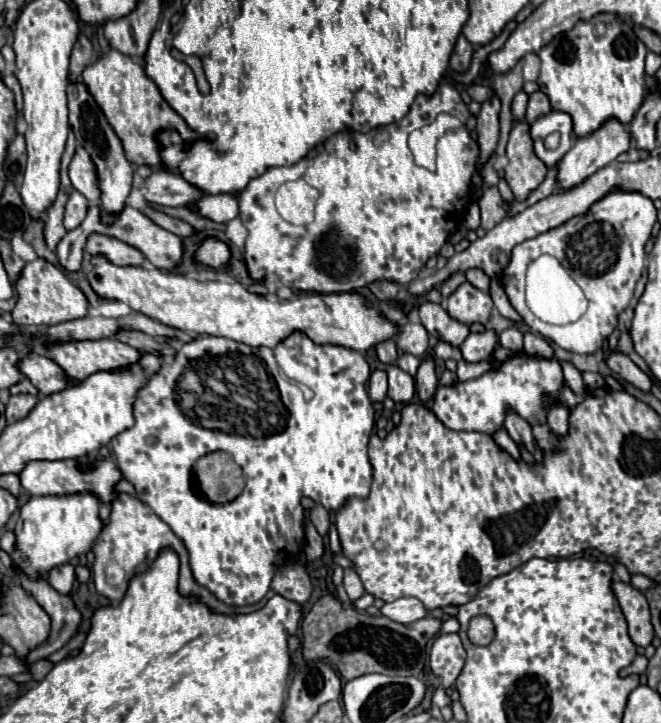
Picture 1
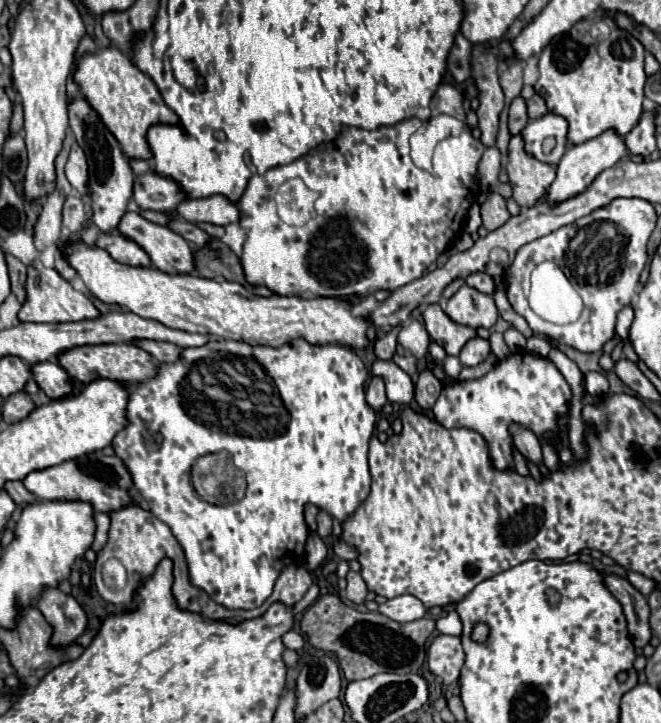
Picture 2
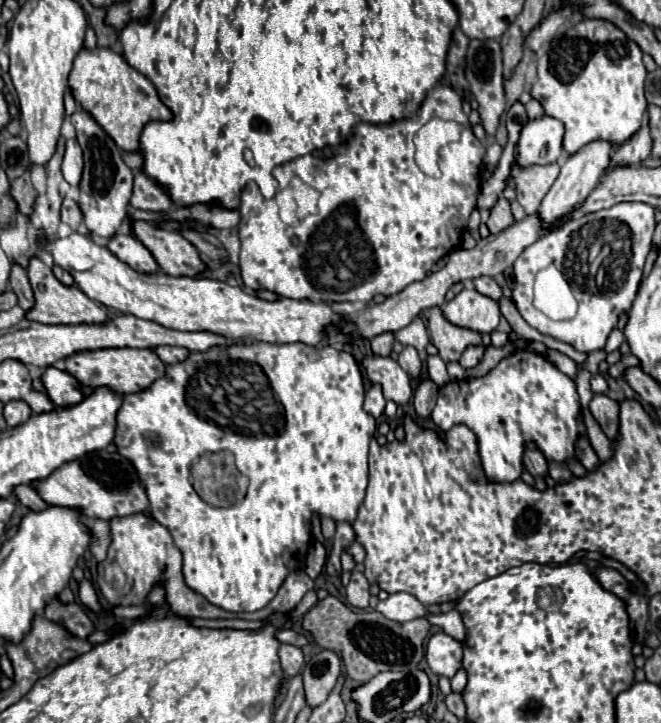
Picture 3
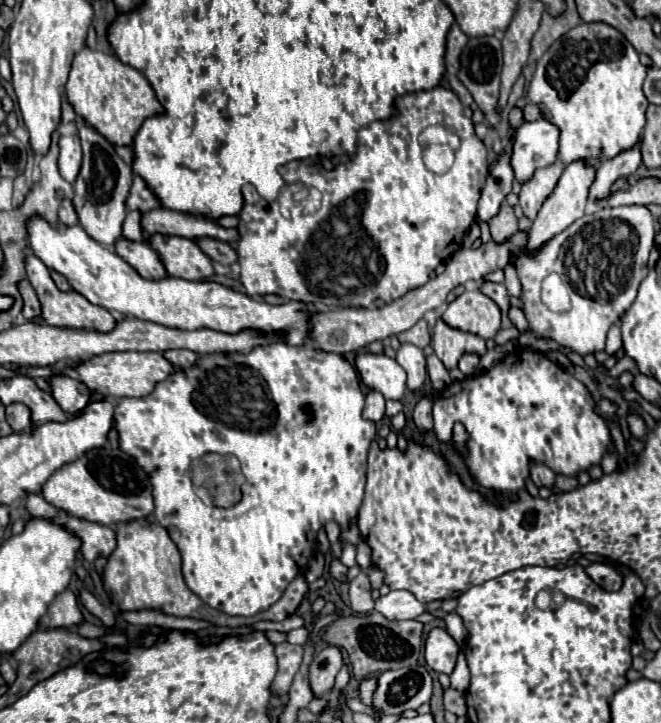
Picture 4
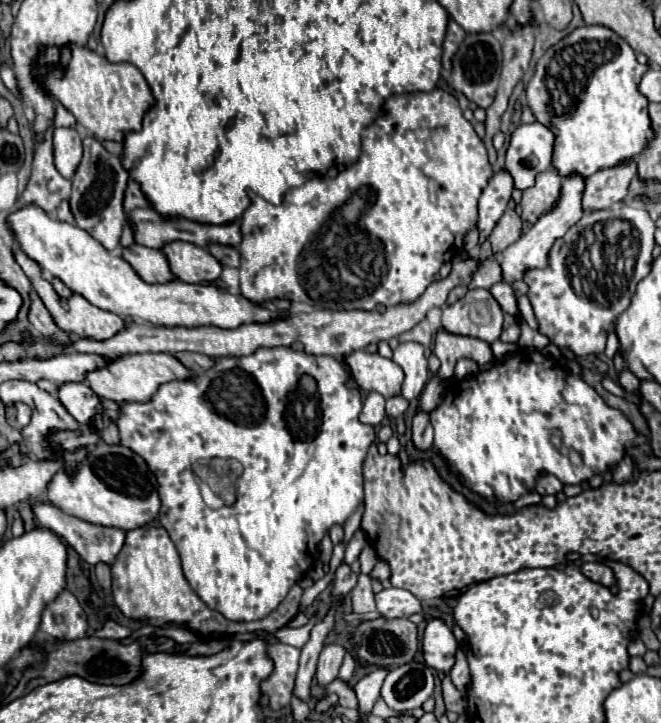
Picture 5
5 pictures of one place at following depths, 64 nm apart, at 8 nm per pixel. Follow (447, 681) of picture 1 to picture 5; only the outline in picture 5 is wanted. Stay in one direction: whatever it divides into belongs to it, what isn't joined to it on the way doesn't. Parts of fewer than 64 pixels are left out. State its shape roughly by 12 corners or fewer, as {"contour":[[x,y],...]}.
{"contour":[[430,620],[422,640],[426,664],[450,672],[458,644],[452,630]]}

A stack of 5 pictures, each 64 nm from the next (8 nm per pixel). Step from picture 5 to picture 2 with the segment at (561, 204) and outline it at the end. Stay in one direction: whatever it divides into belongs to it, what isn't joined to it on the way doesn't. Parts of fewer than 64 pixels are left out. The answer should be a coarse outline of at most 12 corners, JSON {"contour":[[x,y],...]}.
{"contour":[[618,132],[568,146],[548,202],[568,200],[628,154]]}

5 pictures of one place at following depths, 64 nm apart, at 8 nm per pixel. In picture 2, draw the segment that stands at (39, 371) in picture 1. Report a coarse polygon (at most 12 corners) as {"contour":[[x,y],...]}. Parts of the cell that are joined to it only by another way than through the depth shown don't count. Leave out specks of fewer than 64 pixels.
{"contour":[[54,360],[30,366],[32,378],[52,400],[68,396],[72,382]]}

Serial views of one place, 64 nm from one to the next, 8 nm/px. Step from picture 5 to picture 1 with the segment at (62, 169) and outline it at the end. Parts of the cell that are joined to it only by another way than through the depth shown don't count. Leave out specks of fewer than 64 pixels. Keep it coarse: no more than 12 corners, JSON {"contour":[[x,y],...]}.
{"contour":[[78,146],[68,172],[72,186],[92,204],[100,202],[96,166]]}

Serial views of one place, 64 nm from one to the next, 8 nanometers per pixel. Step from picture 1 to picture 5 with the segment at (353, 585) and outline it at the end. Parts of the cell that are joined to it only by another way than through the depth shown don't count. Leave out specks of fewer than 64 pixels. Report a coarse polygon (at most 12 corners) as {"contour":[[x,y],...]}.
{"contour":[[360,574],[352,596],[352,610],[376,610],[370,576]]}

